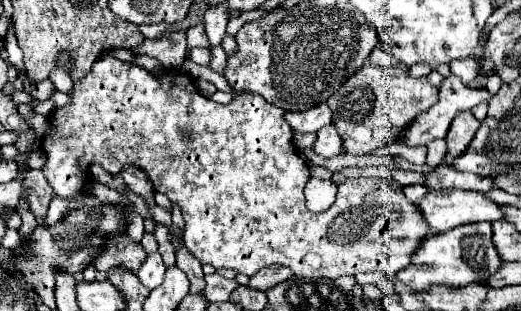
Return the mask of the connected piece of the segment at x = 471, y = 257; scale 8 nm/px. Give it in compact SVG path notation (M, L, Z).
M488 221L460 225L444 233L426 235L420 247L412 253L412 261L406 269L398 271L398 279L410 285L410 289L428 289L430 285L462 287L468 283L486 281L500 265L500 257L492 243L492 225Z

